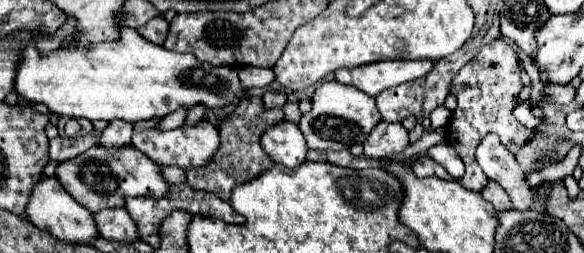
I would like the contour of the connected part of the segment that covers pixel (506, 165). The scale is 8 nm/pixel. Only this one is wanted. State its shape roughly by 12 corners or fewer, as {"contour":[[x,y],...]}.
{"contour":[[488,133],[476,161],[506,189],[514,209],[530,209],[536,191],[524,185],[514,155]]}

